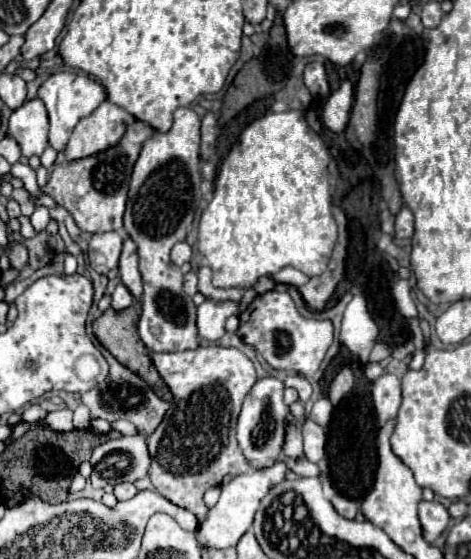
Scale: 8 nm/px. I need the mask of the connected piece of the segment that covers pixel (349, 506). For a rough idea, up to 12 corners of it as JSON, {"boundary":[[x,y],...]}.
{"boundary":[[336,495],[332,505],[342,517],[354,519],[356,501]]}

